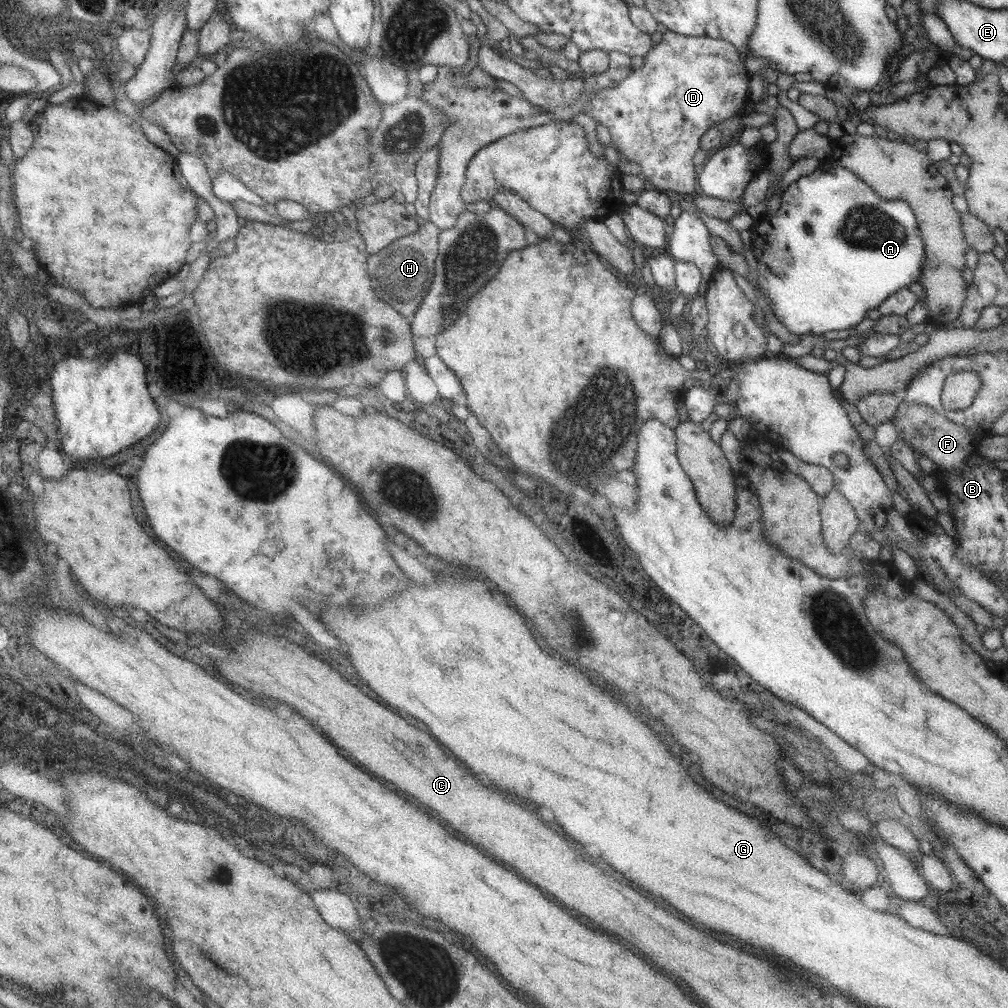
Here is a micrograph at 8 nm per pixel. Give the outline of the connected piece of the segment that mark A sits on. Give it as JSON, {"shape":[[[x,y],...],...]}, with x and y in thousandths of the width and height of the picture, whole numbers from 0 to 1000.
{"shape":[[[824,165],[824,167],[811,167],[809,170],[804,171],[801,175],[795,175],[793,179],[785,181],[781,187],[775,192],[775,202],[770,208],[767,214],[759,214],[758,217],[767,226],[761,228],[759,236],[755,235],[755,232],[759,232],[759,228],[751,228],[746,224],[743,229],[746,230],[745,234],[745,250],[747,256],[750,259],[750,269],[752,272],[751,282],[757,284],[763,292],[764,299],[767,301],[767,311],[783,329],[795,332],[814,332],[816,329],[822,329],[822,327],[840,327],[845,325],[847,321],[850,321],[856,314],[858,310],[866,306],[870,306],[870,303],[878,298],[881,294],[884,294],[887,290],[890,290],[893,286],[899,285],[905,280],[912,278],[914,271],[914,262],[918,256],[916,250],[916,241],[911,227],[911,219],[902,206],[862,206],[862,194],[868,196],[868,192],[862,192],[862,185],[858,181],[854,181],[846,171],[838,169],[834,165]]]}

